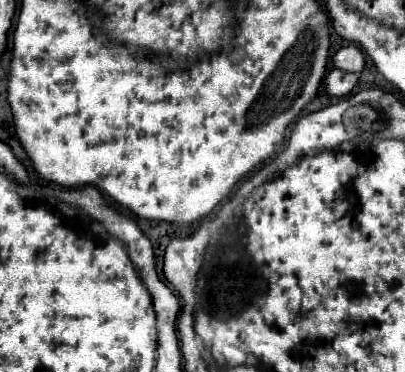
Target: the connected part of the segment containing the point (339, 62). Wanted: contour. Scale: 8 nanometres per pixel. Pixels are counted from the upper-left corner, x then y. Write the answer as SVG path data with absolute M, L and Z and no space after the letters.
M342 47L336 55L334 55L334 67L344 69L344 71L352 71L352 73L360 73L366 65L366 59L362 55L362 51L358 47Z

